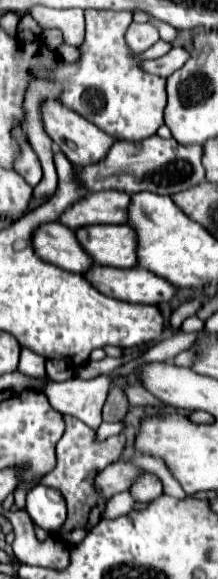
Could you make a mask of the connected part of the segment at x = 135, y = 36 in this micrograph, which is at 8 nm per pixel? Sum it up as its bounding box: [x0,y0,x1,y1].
[124,23,160,53]

